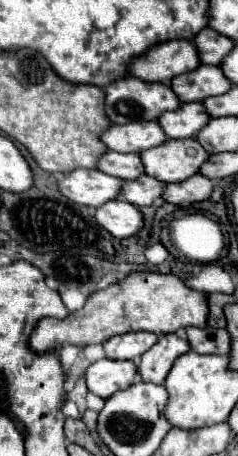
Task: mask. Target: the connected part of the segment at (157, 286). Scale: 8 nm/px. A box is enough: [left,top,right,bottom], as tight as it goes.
[29,272,209,352]

